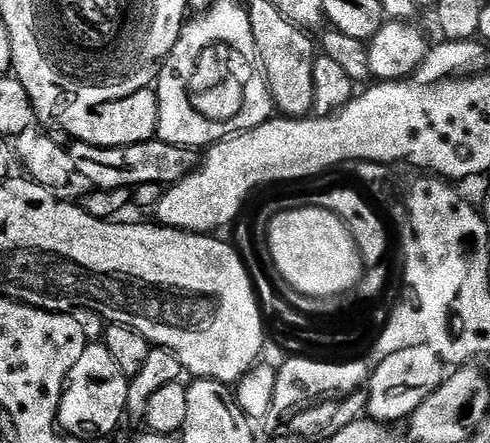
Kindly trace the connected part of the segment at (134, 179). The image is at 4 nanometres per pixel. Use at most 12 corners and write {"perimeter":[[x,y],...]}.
{"perimeter":[[157,138],[105,148],[71,143],[72,166],[98,190],[180,182],[193,148]]}

